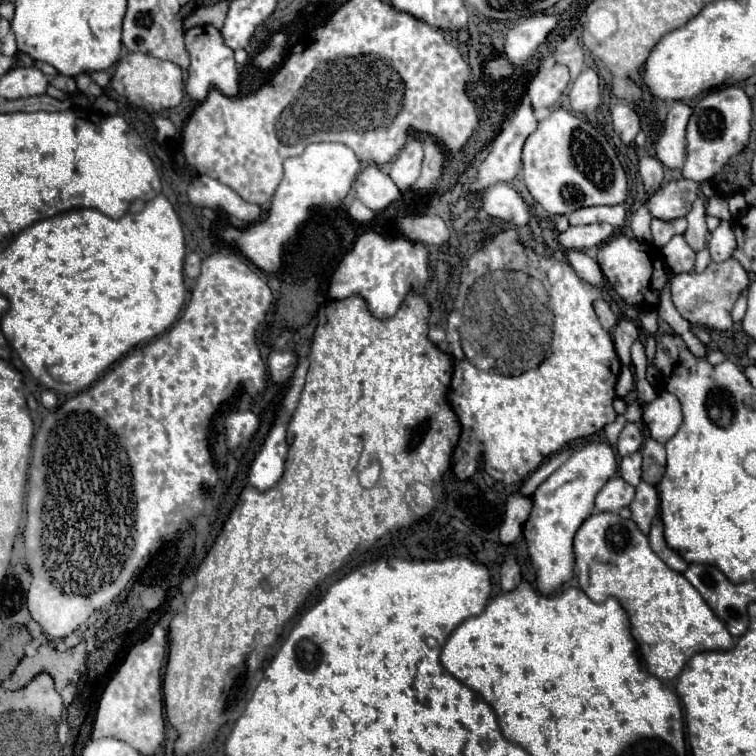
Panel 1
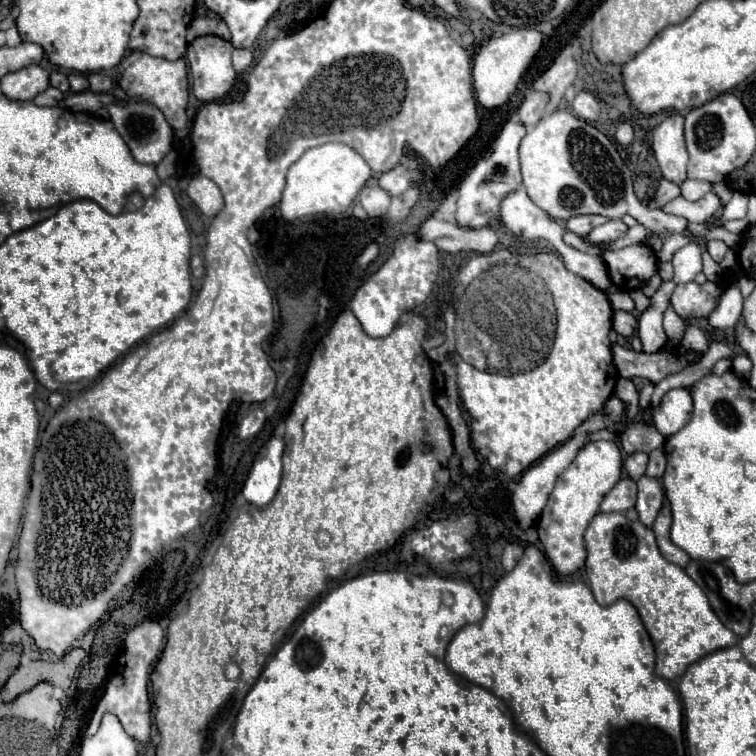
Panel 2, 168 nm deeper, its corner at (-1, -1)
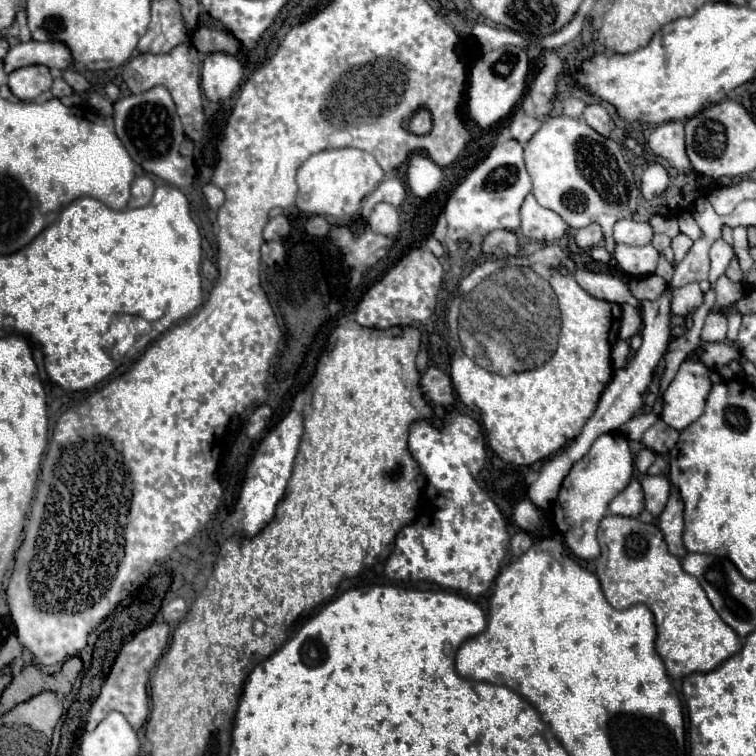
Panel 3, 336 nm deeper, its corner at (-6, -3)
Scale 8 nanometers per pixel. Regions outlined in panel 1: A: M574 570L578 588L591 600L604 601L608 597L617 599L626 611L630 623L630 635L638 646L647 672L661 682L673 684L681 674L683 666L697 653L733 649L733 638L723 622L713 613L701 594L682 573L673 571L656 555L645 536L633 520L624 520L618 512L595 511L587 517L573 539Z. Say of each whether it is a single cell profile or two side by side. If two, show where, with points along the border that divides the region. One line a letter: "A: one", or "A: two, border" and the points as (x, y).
A: one

